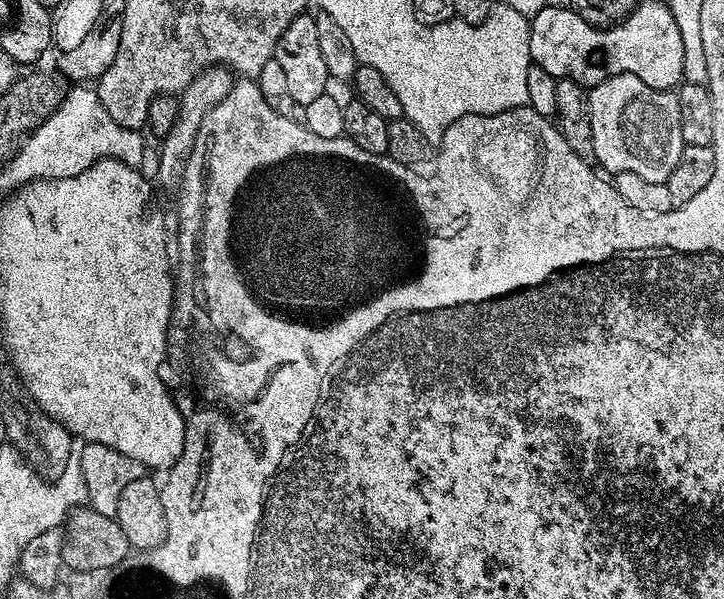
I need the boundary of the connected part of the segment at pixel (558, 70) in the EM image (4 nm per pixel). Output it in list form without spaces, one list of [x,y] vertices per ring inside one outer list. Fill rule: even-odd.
[[[641,7],[630,16],[611,26],[597,26],[586,22],[569,8],[544,8],[531,17],[530,54],[537,64],[556,80],[573,80],[585,86],[602,82],[618,74],[634,74],[646,82],[668,90],[684,80],[682,66],[682,33],[673,20],[664,22],[660,28],[660,48],[652,27],[660,12],[656,8]],[[660,72],[660,80],[656,78]]]

